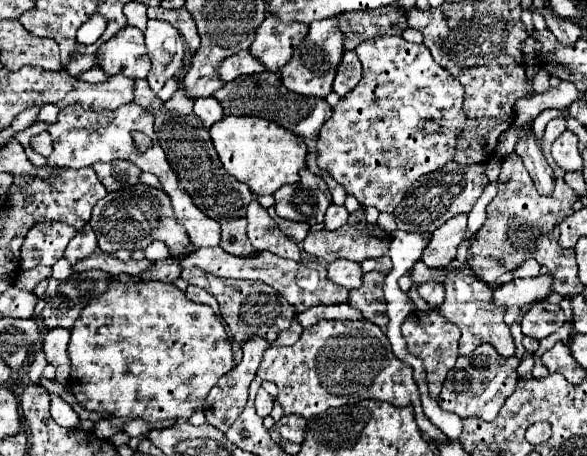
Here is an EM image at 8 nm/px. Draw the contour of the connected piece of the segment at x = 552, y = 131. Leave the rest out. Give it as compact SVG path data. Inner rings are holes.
M562 115L556 117L556 119L552 119L552 121L546 125L546 139L542 141L542 151L544 151L544 155L546 155L546 159L551 168L560 168L557 166L552 155L550 155L550 147L552 147L552 143L554 143L564 131L566 131L566 117L562 117Z

